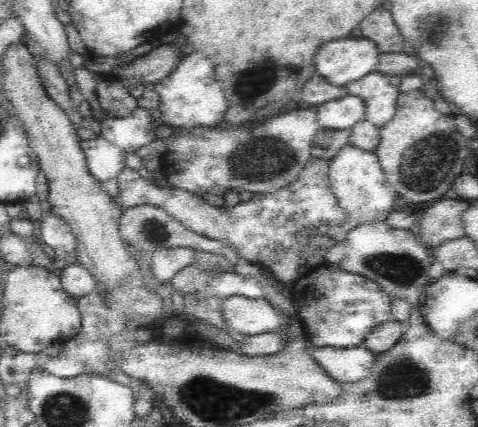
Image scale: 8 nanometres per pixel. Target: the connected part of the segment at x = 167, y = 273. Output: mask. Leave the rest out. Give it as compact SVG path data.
M160 247L149 257L149 269L153 269L153 275L157 281L161 281L161 283L169 281L177 271L181 271L183 267L193 263L195 253L197 253L197 249L190 247L176 247L175 249Z

